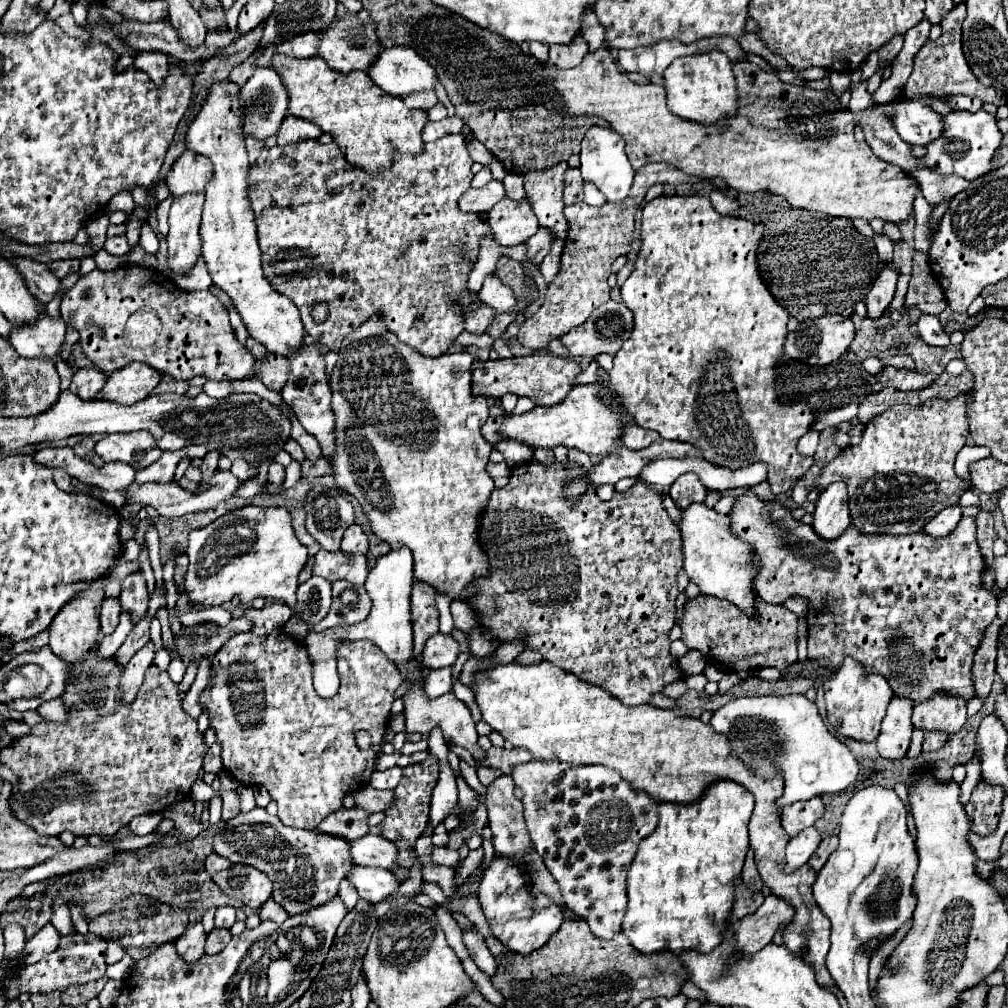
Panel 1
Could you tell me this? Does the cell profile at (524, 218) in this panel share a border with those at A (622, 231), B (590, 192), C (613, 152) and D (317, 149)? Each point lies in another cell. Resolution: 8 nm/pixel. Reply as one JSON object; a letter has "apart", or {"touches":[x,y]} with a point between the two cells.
{"A":"apart","B":"apart","C":"apart","D":{"touches":[490,228]}}

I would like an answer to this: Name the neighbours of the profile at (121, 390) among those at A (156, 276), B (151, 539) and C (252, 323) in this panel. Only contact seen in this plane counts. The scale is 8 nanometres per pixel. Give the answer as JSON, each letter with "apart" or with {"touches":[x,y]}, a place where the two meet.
{"A":{"touches":[139,361]},"B":"apart","C":"apart"}

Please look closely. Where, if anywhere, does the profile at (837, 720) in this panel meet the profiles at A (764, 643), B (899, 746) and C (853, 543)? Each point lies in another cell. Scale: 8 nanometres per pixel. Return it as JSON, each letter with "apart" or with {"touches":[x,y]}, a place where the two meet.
{"A":"apart","B":{"touches":[883,718]},"C":{"touches":[867,670]}}

